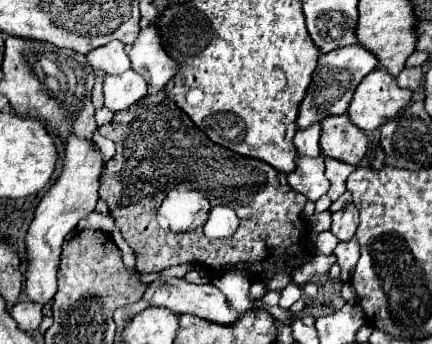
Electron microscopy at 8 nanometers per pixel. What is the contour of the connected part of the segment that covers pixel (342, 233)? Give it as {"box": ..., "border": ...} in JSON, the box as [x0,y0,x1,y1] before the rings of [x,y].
{"box":[331,204,359,242],"border":[[[349,204],[345,206],[343,210],[335,212],[333,214],[333,226],[331,226],[331,232],[341,240],[341,242],[347,242],[355,236],[355,230],[359,226],[359,210]]]}

